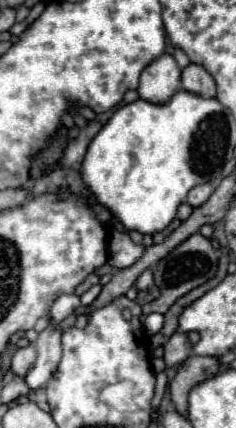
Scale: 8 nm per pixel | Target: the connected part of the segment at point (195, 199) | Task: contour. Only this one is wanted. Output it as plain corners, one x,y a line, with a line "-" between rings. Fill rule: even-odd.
200,184
200,186
194,186
190,192
188,192
188,196
186,196
186,202
190,204
190,206
202,206
208,198
210,198
210,194
214,192
214,188
212,188
212,184

